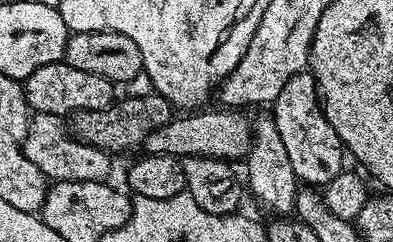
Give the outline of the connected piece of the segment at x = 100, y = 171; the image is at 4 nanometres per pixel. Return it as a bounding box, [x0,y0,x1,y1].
[24,113,113,182]

